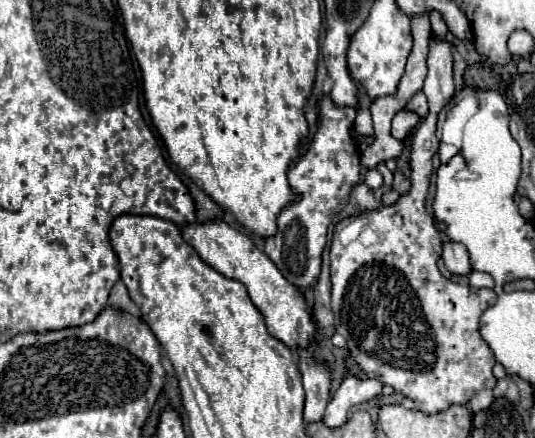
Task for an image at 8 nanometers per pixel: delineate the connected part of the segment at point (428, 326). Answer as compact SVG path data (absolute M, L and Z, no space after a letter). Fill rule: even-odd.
M430 33L428 45L428 75L422 89L428 97L430 113L418 125L410 151L410 191L402 195L394 205L384 205L360 215L342 219L334 227L330 245L332 263L332 313L334 327L348 341L348 351L354 361L372 379L394 387L402 395L410 397L418 411L440 413L450 405L466 405L476 393L494 389L496 377L492 375L494 353L480 335L480 315L496 303L492 289L478 289L470 285L452 283L442 277L436 261L442 257L442 239L434 225L434 217L426 211L426 193L432 175L432 155L438 151L436 117L438 111L454 95L452 83L452 45L446 39L438 39Z

